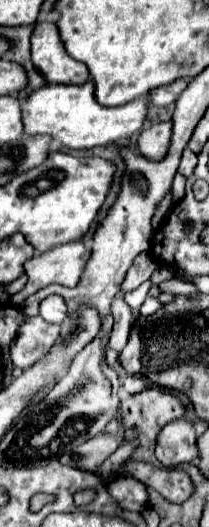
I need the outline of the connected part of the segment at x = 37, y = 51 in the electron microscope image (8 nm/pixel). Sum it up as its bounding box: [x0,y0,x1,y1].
[32,22,90,86]

